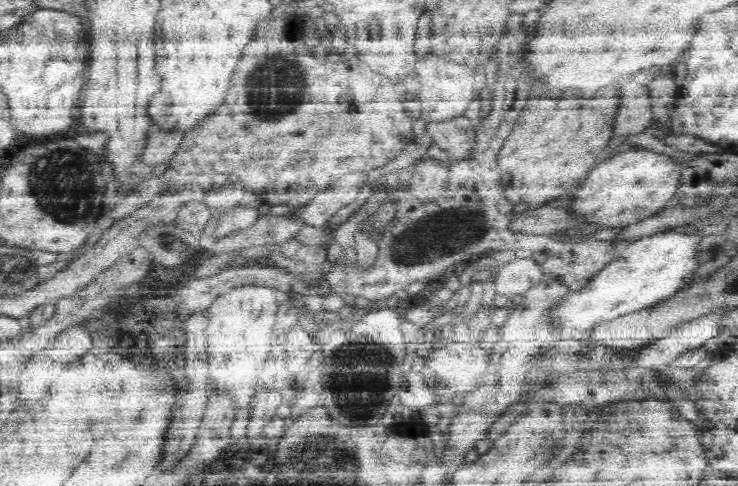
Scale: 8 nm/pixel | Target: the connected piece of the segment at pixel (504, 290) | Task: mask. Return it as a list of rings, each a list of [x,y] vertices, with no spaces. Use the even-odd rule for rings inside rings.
[[[514,258],[496,274],[496,292],[507,297],[521,295],[534,283],[540,282],[544,275],[544,267],[536,259]]]

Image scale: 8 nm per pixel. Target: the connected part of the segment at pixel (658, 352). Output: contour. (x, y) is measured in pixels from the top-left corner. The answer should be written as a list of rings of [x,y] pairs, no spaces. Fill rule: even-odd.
[[[720,315],[704,316],[672,329],[667,337],[648,345],[638,360],[638,366],[654,368],[657,364],[674,364],[683,352],[702,348],[706,340],[717,336],[715,322]]]

